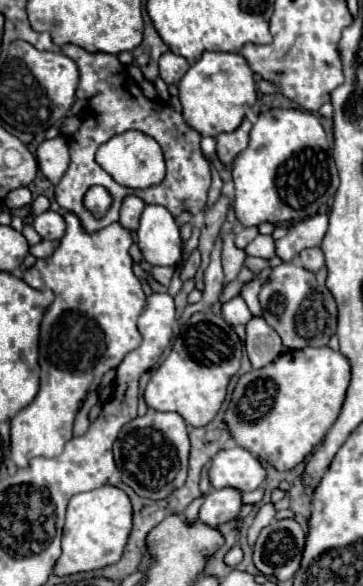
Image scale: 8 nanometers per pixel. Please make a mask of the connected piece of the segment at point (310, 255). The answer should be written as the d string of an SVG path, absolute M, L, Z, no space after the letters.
M303 249L299 257L301 257L301 265L307 267L307 271L311 273L317 273L321 267L325 267L325 259L319 249Z

